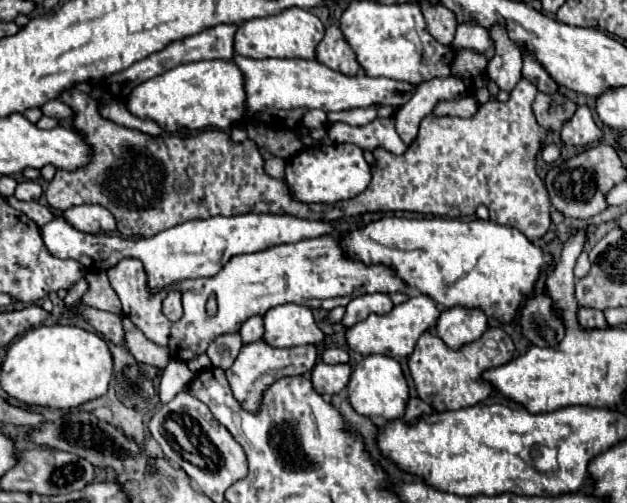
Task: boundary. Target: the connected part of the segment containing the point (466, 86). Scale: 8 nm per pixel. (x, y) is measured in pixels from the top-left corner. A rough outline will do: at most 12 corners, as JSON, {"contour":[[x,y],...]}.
{"contour":[[486,74],[422,82],[394,116],[402,142],[416,138],[420,120],[438,102],[488,86]]}

